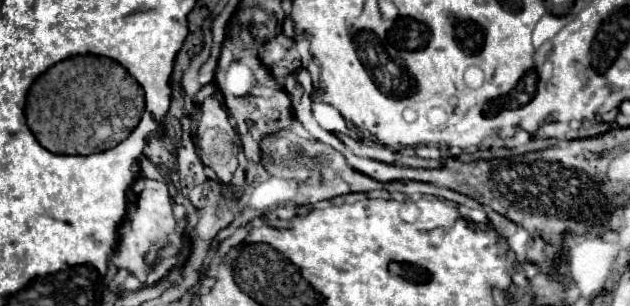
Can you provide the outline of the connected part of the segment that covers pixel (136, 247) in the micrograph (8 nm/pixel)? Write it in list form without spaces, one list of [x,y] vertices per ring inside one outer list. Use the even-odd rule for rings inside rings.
[[[140,177],[138,181],[134,181],[134,185],[128,191],[128,213],[120,229],[122,237],[120,237],[118,251],[112,255],[112,263],[120,269],[130,271],[142,283],[142,287],[146,287],[148,274],[151,271],[151,268],[146,267],[150,267],[149,262],[157,261],[158,249],[166,244],[168,235],[176,233],[176,227],[178,223],[174,217],[172,197],[168,193],[166,183]],[[146,253],[147,262],[145,261]]]

